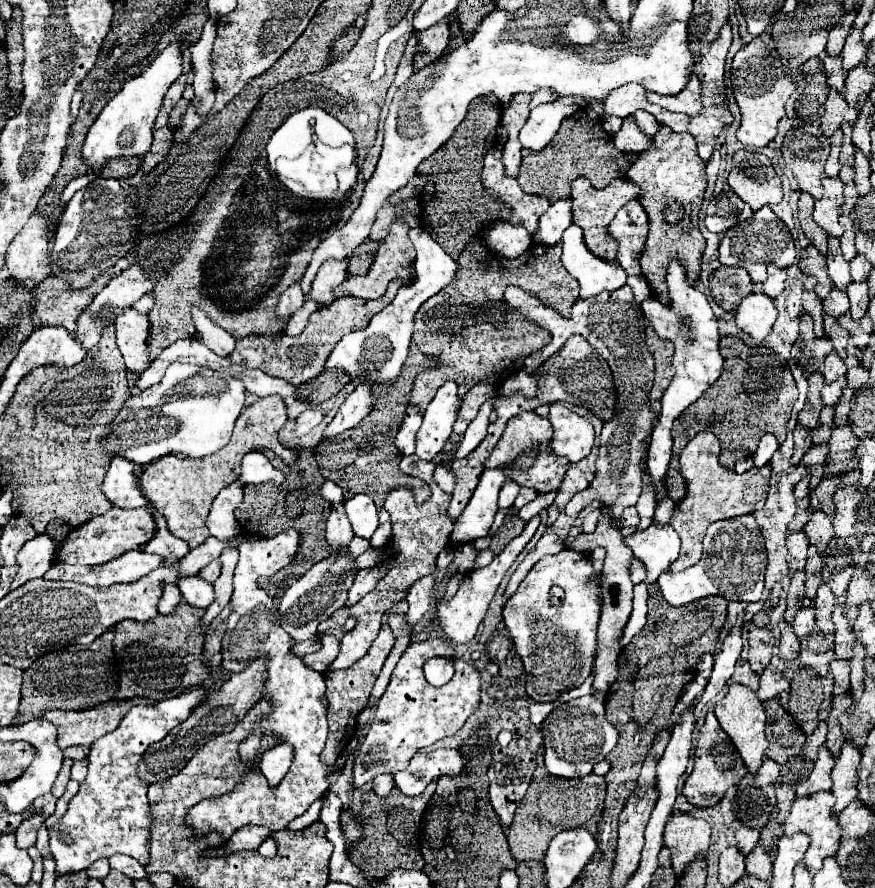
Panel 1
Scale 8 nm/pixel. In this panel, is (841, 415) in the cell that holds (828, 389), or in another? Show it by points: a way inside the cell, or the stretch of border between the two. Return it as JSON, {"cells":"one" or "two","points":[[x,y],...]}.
{"cells":"two","points":[[834,407],[837,405],[837,402],[842,398],[842,393],[844,392],[844,389],[847,387]]}

